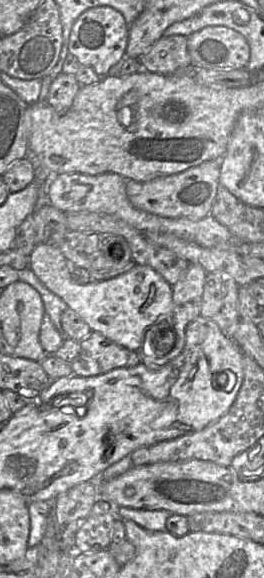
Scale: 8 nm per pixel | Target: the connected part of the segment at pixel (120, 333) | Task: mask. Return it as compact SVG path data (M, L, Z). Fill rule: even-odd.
M50 242L35 245L29 255L29 267L51 292L60 297L90 327L112 342L131 351L137 351L144 341L145 331L150 329L161 315L171 315L173 311L172 289L166 280L149 266L136 264L128 272L111 279L87 284L75 283L70 276L70 263L60 250Z

